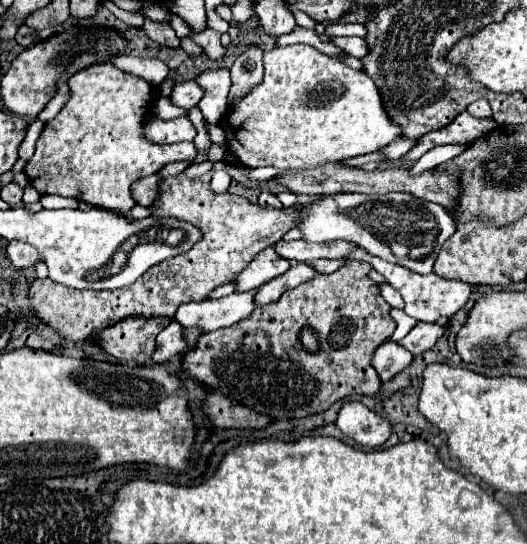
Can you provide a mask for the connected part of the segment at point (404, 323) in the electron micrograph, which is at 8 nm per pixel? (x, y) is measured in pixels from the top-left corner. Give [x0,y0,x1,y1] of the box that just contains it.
[390,309,416,341]

